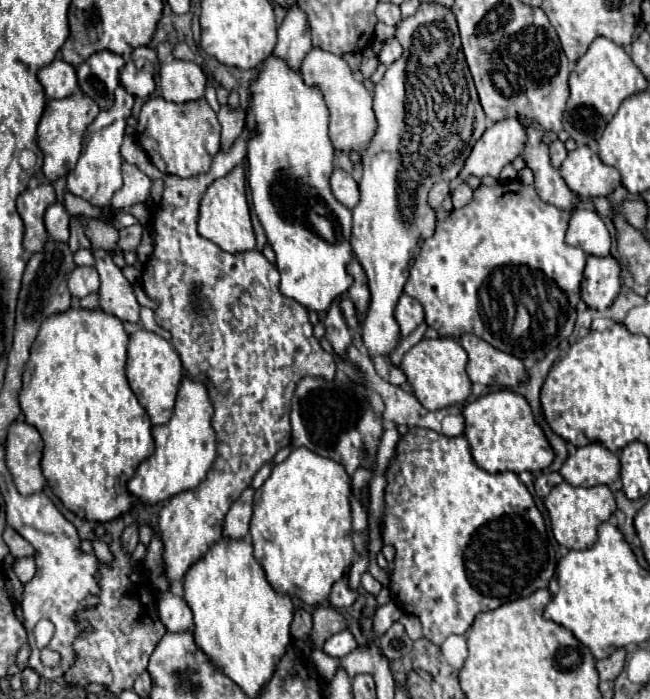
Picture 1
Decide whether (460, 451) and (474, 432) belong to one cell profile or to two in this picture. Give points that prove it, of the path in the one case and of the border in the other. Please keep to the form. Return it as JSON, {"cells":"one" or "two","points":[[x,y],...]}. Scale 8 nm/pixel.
{"cells":"two","points":[[463,435],[471,446],[473,461],[481,469],[489,473],[504,473],[507,471],[515,473]]}

